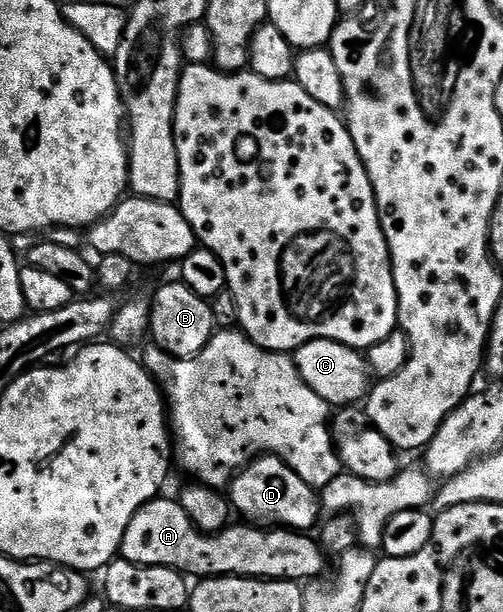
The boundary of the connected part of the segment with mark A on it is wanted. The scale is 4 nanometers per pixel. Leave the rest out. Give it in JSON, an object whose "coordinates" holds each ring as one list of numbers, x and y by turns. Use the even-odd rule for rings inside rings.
{"coordinates":[[155,498,140,509,124,530,121,559,140,566,168,566,190,578,253,576,263,580,317,581,326,568,327,553,310,534,267,530,262,526,234,528,207,534,195,528,177,499]]}

